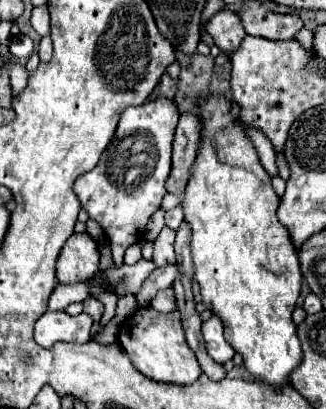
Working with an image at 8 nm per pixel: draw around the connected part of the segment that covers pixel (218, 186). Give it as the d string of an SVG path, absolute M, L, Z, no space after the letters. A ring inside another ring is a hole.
M209 95L203 107L203 139L199 147L199 161L191 169L191 179L181 201L185 219L191 223L191 255L193 255L193 279L201 287L203 305L217 315L225 325L227 343L243 357L245 369L253 379L283 389L289 385L291 373L303 361L303 349L297 335L297 325L291 319L297 297L301 293L301 269L295 245L289 231L279 223L275 207L279 197L271 187L271 177L263 169L255 147L243 133L241 125L229 113L231 103L225 97Z

